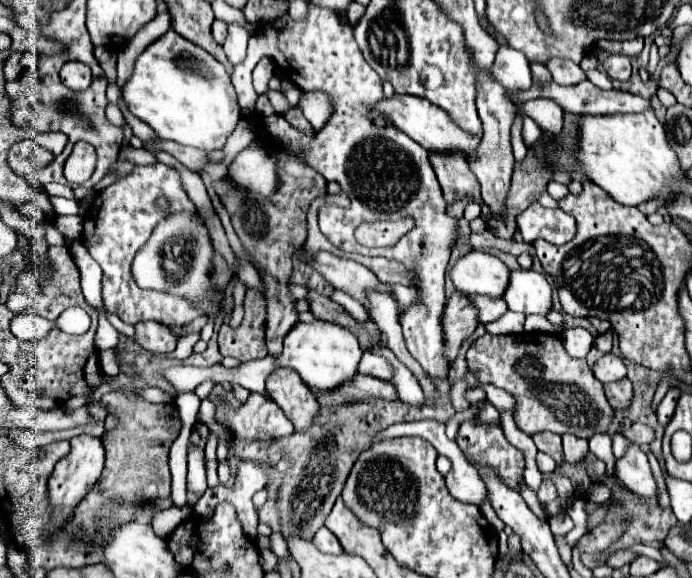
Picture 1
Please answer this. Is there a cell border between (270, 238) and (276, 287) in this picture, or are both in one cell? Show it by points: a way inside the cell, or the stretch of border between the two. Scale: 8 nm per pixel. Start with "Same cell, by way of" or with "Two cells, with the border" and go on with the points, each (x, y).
Same cell, by way of (269, 279)

